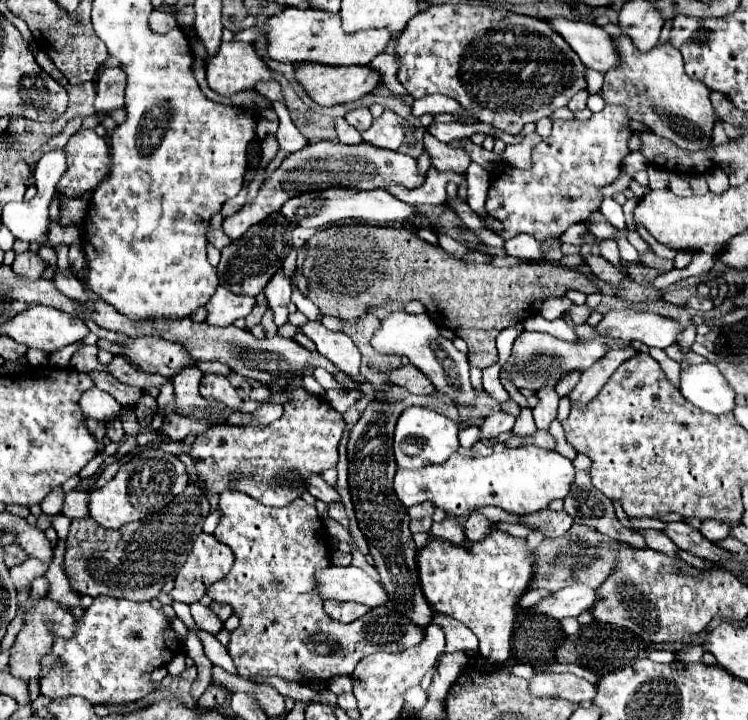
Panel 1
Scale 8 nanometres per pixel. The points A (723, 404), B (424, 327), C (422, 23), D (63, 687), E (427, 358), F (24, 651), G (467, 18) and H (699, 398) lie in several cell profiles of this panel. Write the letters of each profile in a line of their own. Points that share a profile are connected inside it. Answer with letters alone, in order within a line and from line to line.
A H
B E
C G
D
F

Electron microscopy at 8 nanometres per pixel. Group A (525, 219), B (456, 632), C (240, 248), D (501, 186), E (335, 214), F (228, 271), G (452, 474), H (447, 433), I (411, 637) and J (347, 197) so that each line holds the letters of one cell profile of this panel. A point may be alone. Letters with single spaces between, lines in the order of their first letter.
A D
B
C F
E J
G
H
I

